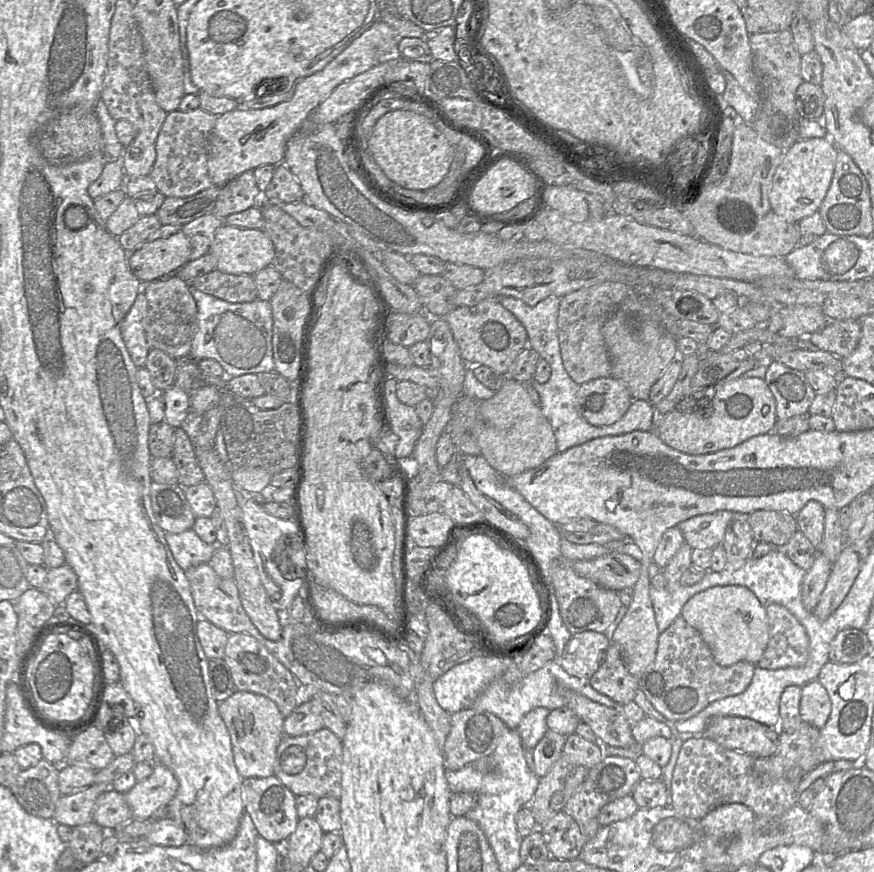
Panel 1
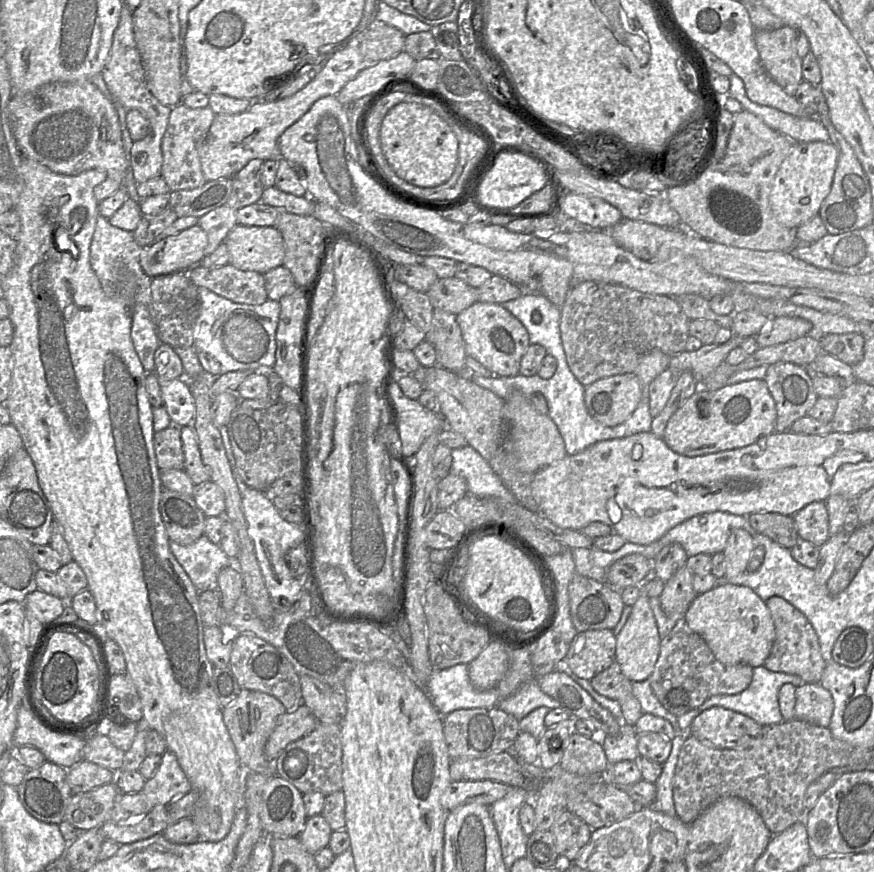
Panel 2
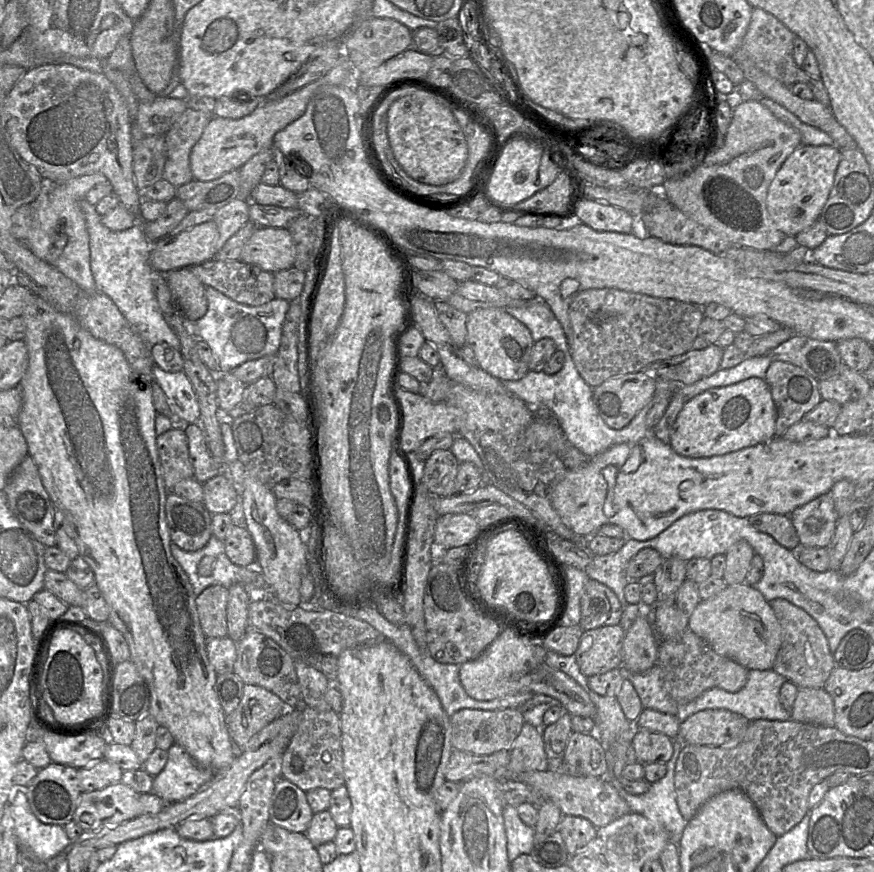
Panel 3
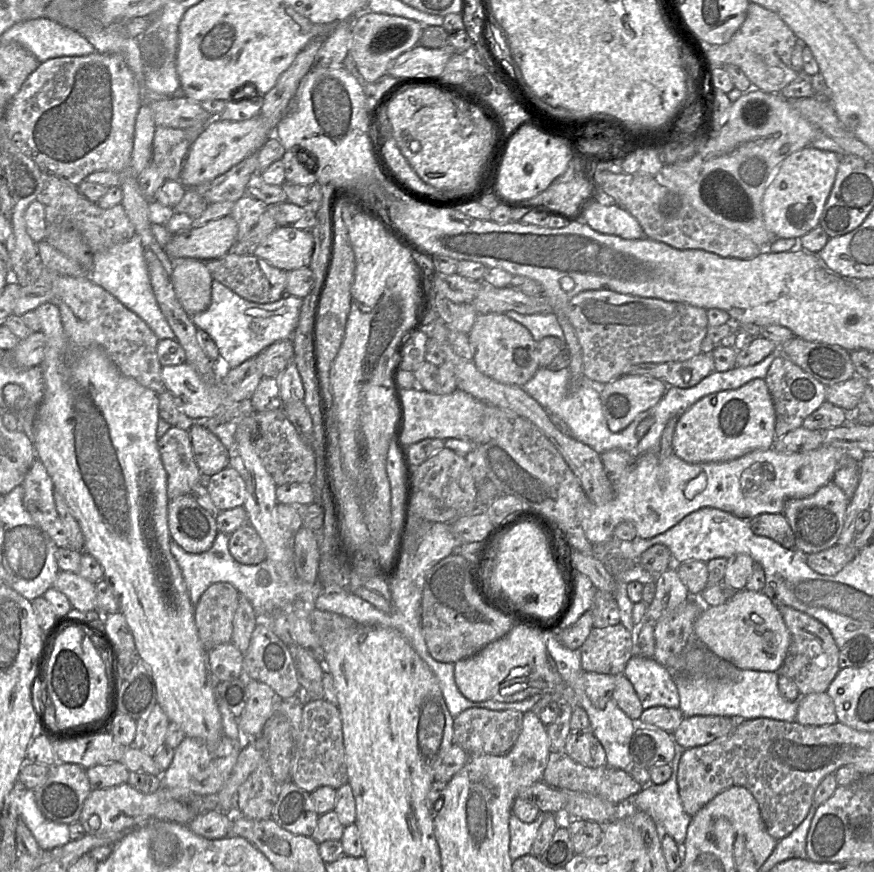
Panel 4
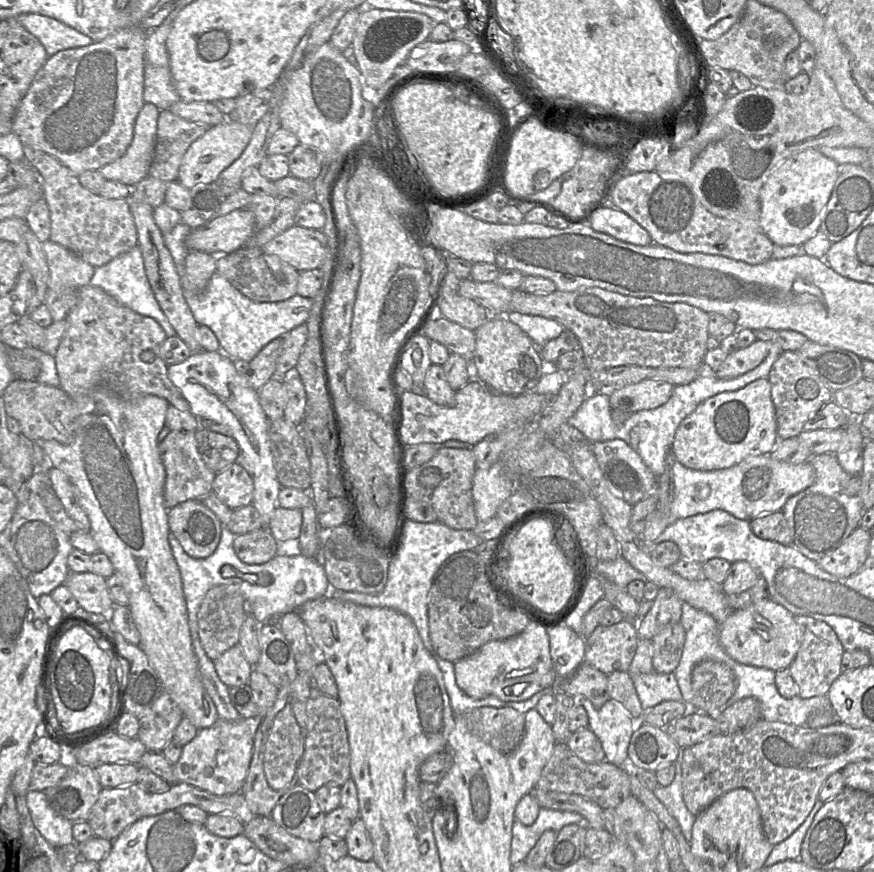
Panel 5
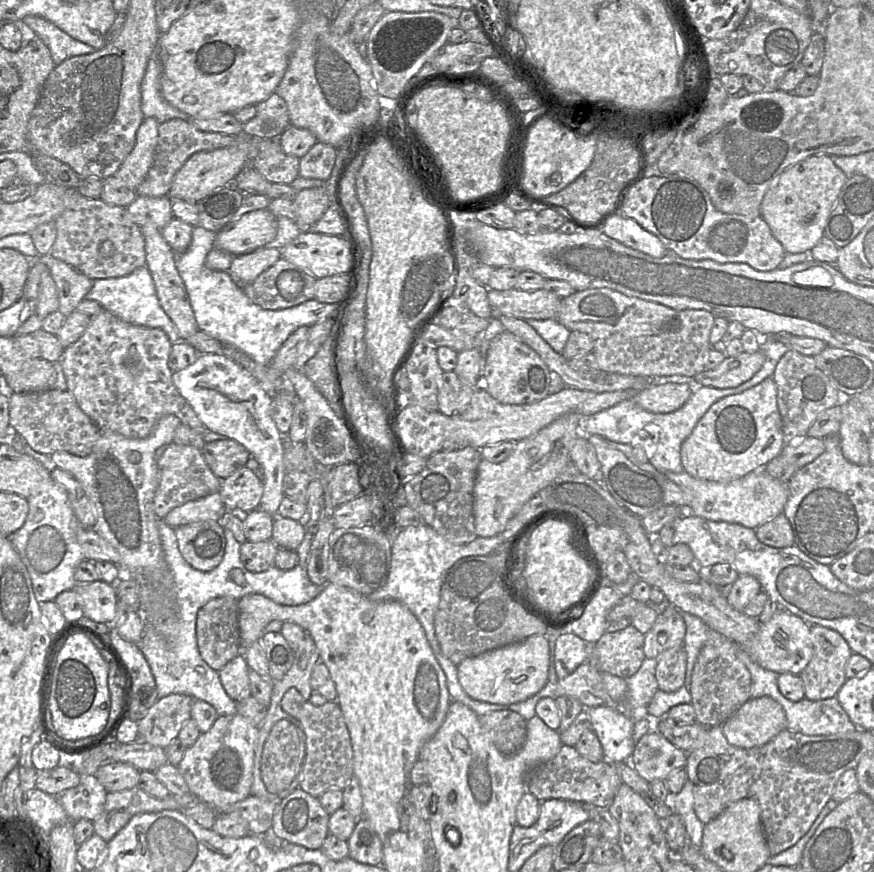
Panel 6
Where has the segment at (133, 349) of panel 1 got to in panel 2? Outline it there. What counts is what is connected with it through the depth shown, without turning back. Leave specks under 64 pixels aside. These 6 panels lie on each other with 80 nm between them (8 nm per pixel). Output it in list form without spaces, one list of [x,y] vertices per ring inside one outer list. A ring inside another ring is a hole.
[[[137,302],[134,305],[131,320],[131,340],[138,358],[148,372],[154,372],[154,352],[160,341],[151,319],[150,305]]]

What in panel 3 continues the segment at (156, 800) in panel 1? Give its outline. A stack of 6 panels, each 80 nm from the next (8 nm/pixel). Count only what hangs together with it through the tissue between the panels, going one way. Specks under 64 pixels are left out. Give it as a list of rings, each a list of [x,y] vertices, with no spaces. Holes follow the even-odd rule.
[[[175,743],[168,749],[165,767],[153,779],[152,793],[166,802],[185,800],[206,786],[214,774],[215,771],[199,765]]]

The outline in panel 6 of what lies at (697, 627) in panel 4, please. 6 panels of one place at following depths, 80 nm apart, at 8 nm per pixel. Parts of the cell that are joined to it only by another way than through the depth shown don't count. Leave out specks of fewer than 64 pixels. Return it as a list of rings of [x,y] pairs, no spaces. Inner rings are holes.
[[[783,609],[777,610],[768,622],[760,623],[757,634],[741,647],[757,664],[777,674],[789,672],[799,675],[813,656],[810,625]]]

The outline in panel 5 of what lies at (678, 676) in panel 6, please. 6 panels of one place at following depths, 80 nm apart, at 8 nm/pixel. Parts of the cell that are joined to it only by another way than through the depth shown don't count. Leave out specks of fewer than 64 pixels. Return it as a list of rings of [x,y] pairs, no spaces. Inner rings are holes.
[[[681,622],[667,625],[651,642],[653,670],[660,674],[674,673],[685,644],[685,630]]]

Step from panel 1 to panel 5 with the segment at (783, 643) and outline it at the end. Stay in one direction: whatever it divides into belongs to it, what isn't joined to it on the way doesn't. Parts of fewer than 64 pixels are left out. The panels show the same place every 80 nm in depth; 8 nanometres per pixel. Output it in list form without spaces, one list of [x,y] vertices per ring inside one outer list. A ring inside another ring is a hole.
[[[795,616],[795,622],[801,632],[801,644],[788,670],[797,684],[797,695],[801,698],[827,695],[830,686],[841,674],[845,650],[834,630],[825,622],[805,616]]]

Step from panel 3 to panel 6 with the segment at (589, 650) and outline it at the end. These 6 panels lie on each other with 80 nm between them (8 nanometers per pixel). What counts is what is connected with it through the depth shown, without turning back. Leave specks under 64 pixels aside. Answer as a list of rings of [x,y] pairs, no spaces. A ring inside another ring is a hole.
[[[631,624],[617,632],[605,632],[590,646],[590,663],[600,672],[624,679],[634,675],[644,659],[644,635]]]

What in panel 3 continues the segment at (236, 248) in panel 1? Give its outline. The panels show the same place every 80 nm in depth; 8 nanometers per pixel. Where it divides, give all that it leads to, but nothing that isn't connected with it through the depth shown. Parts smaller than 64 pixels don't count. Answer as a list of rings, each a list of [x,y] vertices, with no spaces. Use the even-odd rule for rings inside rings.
[[[259,227],[245,242],[240,261],[275,273],[294,266],[295,245],[286,228]]]

